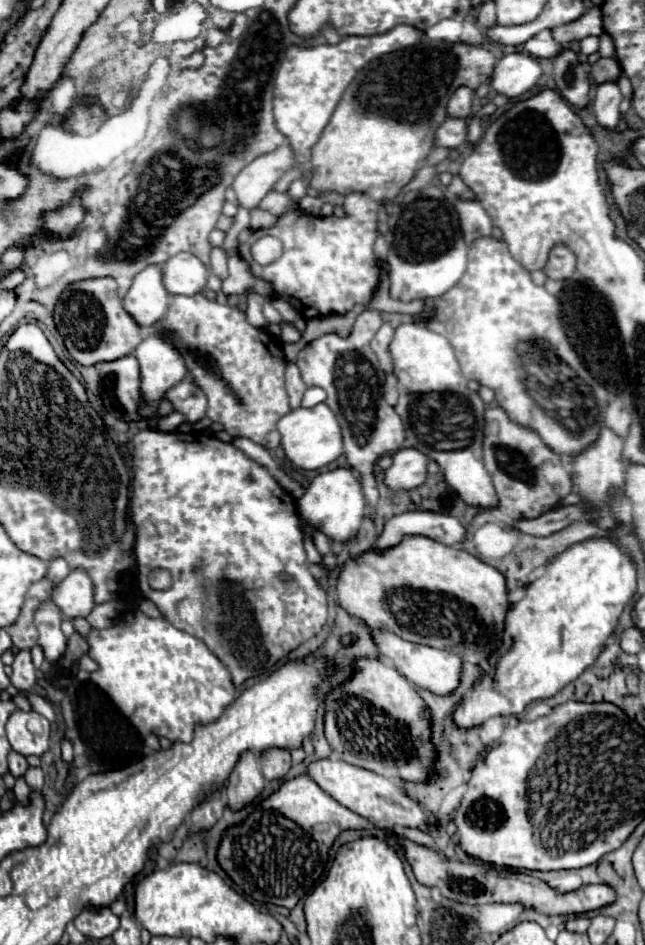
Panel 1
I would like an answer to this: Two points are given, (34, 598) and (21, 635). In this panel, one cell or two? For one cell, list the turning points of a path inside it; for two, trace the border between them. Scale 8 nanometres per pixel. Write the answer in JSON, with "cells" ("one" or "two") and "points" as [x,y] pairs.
{"cells":"one","points":[[27,617]]}

